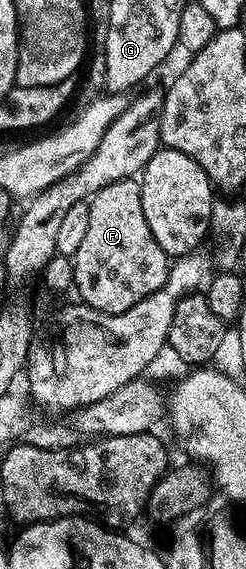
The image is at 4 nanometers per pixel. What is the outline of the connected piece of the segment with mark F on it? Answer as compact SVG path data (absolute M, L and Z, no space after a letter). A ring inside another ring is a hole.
M137 179L112 182L90 196L88 203L88 231L72 257L72 284L78 287L81 303L120 314L164 287L171 261L160 250L160 242L152 238L148 218L144 218L142 185Z

